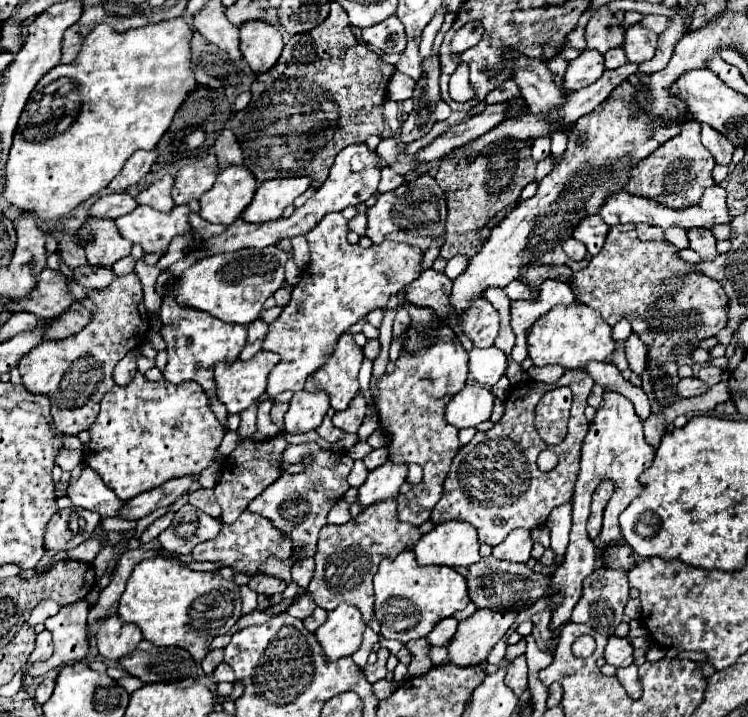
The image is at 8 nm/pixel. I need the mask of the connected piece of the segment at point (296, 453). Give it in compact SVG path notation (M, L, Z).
M306 442L306 444L298 444L298 446L290 444L282 452L282 462L284 464L286 462L300 462L306 454L314 456L314 466L306 468L300 474L288 474L282 470L280 478L276 482L272 482L260 496L256 496L248 504L248 510L272 520L272 524L278 526L278 530L286 532L294 542L294 550L298 550L302 546L306 548L306 554L302 554L300 558L314 556L318 532L322 526L326 526L326 514L330 512L330 508L348 490L348 474L354 464L354 460L346 452L320 448L316 442Z

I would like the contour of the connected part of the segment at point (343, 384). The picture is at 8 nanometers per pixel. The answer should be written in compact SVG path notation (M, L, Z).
M346 332L340 336L334 352L322 368L306 380L306 392L328 392L334 410L346 410L350 400L358 394L358 370L364 360L360 346Z

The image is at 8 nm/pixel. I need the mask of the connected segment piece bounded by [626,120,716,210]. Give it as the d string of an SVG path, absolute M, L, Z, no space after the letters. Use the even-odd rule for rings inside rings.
M688 120L682 128L682 132L660 146L660 150L652 152L648 158L638 162L634 168L630 182L626 184L628 194L638 194L644 198L654 198L656 202L662 202L662 206L674 206L674 210L680 210L682 206L696 206L704 194L706 188L714 186L712 168L716 166L710 150L706 150L700 142L700 124L694 120Z

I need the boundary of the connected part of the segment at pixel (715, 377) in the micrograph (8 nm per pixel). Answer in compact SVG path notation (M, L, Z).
M704 366L704 368L700 370L698 378L700 378L708 388L712 388L714 384L720 382L720 374L722 374L722 370L718 370L716 366Z

